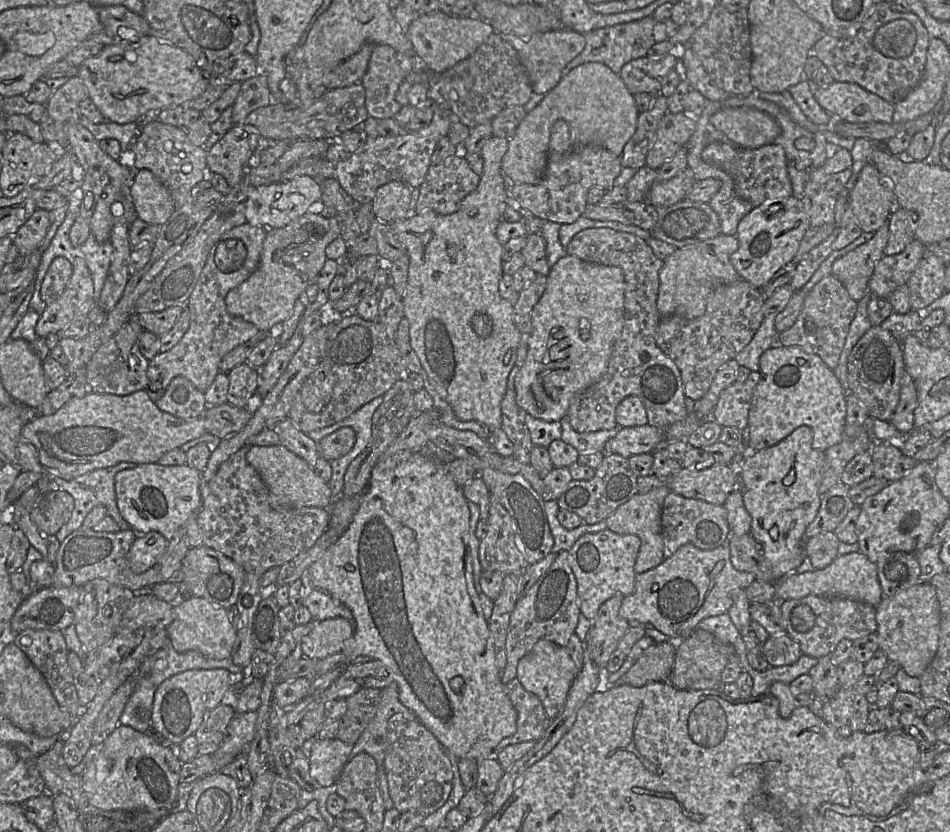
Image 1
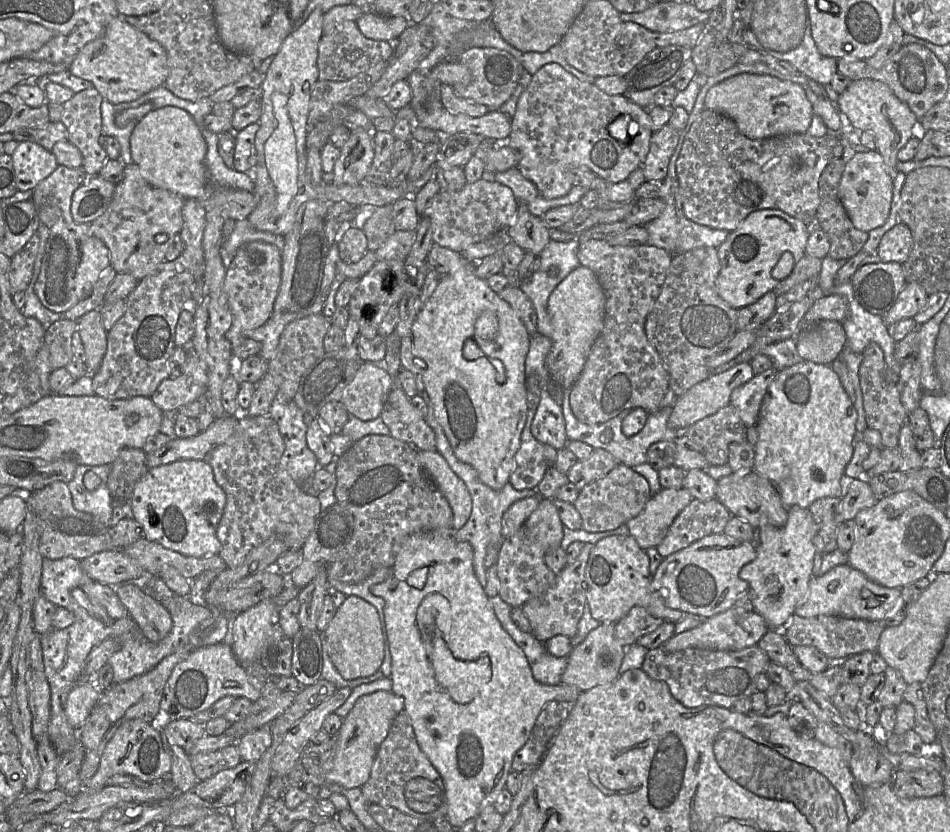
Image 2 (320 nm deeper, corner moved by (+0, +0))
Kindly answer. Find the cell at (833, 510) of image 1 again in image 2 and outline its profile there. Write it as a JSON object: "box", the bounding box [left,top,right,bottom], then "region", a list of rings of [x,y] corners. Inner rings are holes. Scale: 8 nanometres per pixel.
{"box":[836,475,878,524],"region":[[[844,475],[841,485],[843,497],[836,515],[837,524],[853,520],[859,511],[870,508],[878,502],[864,477],[852,479]]]}

